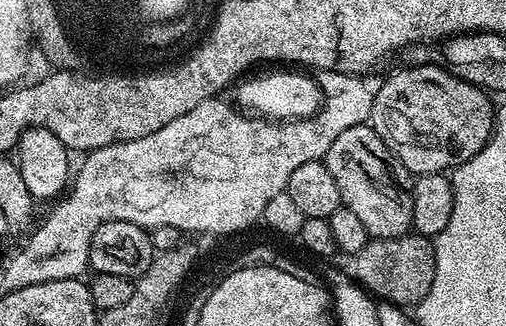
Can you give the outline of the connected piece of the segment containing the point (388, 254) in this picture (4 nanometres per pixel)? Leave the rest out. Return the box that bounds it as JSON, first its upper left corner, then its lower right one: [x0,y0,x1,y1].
[352,233,435,309]

